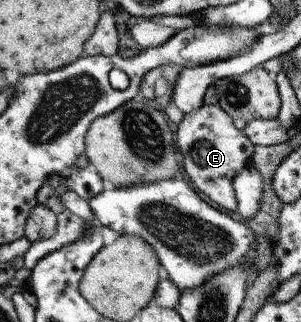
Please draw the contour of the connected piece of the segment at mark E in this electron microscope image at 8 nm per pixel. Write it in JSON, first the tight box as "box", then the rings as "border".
{"box":[174,104,255,212],"border":[[[205,104],[199,111],[184,114],[184,119],[174,126],[174,130],[181,162],[184,163],[184,171],[192,181],[192,186],[220,207],[237,212],[238,197],[234,182],[244,167],[254,167],[252,157],[255,146],[252,141],[242,130],[236,129],[231,116],[219,104]]]}

